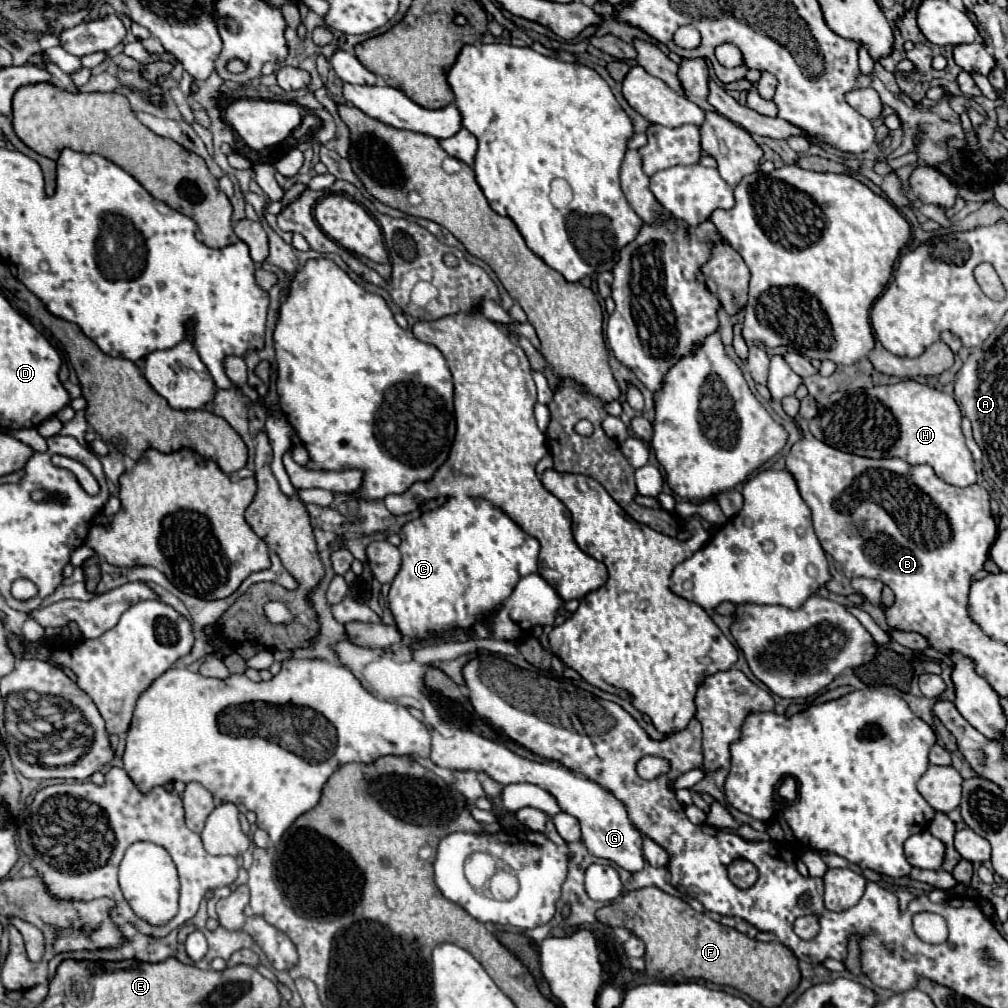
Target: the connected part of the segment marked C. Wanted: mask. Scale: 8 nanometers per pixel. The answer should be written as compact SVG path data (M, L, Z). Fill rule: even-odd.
M449 497L441 507L425 511L419 519L406 523L399 536L403 539L399 545L403 563L389 591L389 609L403 633L403 647L395 653L395 661L411 661L411 643L423 641L431 631L471 627L477 617L485 615L509 597L519 577L537 573L537 539L527 535L509 515L487 499Z

